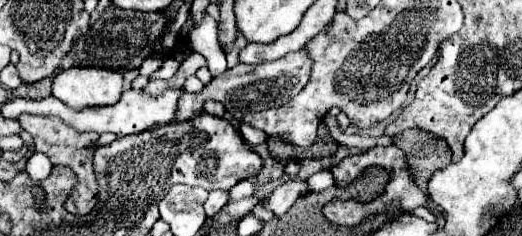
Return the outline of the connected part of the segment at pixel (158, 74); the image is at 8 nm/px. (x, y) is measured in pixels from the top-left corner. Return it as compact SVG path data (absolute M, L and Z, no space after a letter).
M169 57L164 61L164 65L154 72L149 79L169 79L176 73L179 66L180 64L173 57Z

